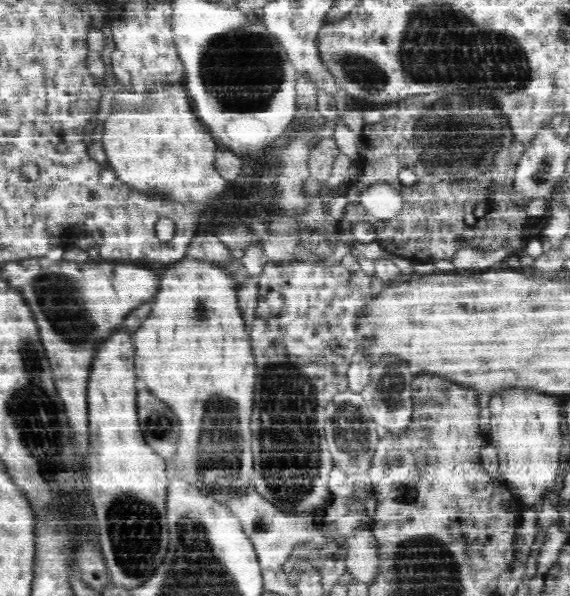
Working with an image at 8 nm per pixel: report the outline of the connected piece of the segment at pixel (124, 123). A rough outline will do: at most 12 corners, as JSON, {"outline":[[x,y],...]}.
{"outline":[[182,84],[119,89],[106,165],[169,202],[219,198],[217,150]]}

